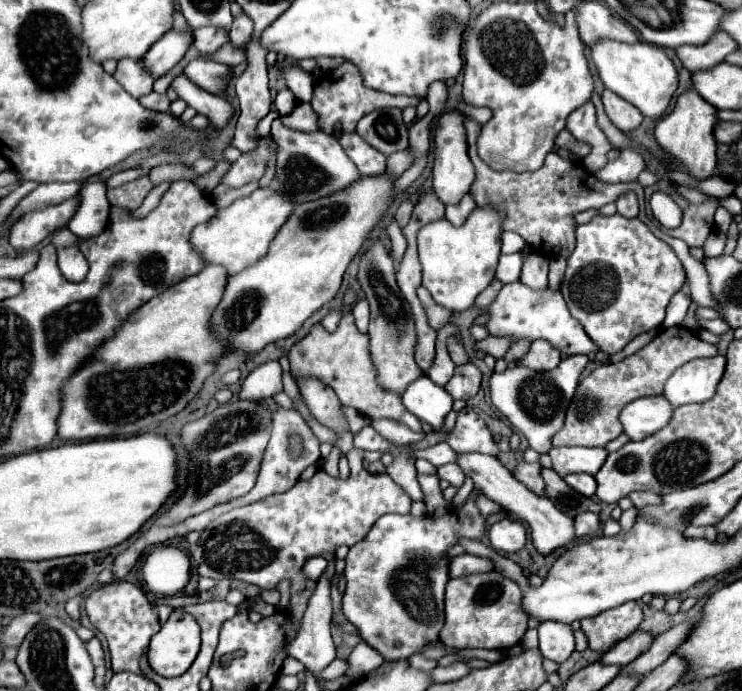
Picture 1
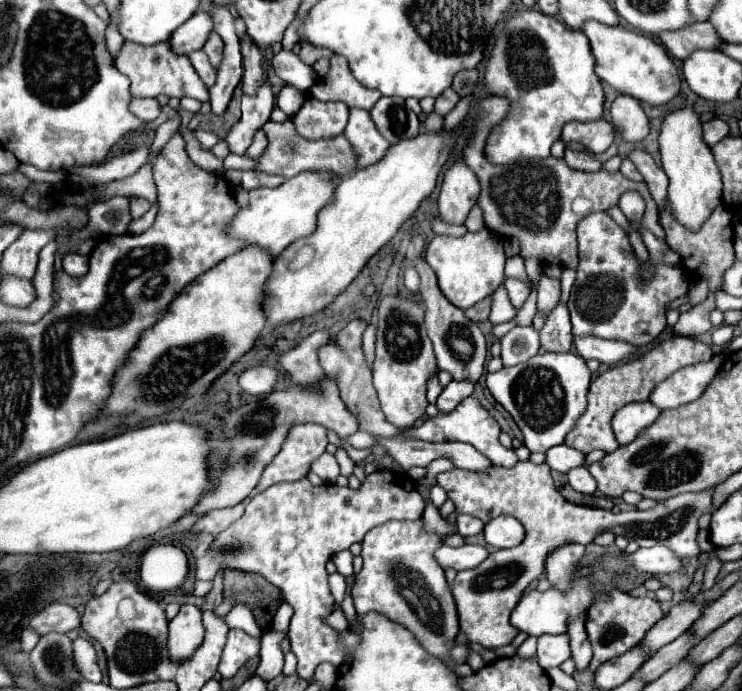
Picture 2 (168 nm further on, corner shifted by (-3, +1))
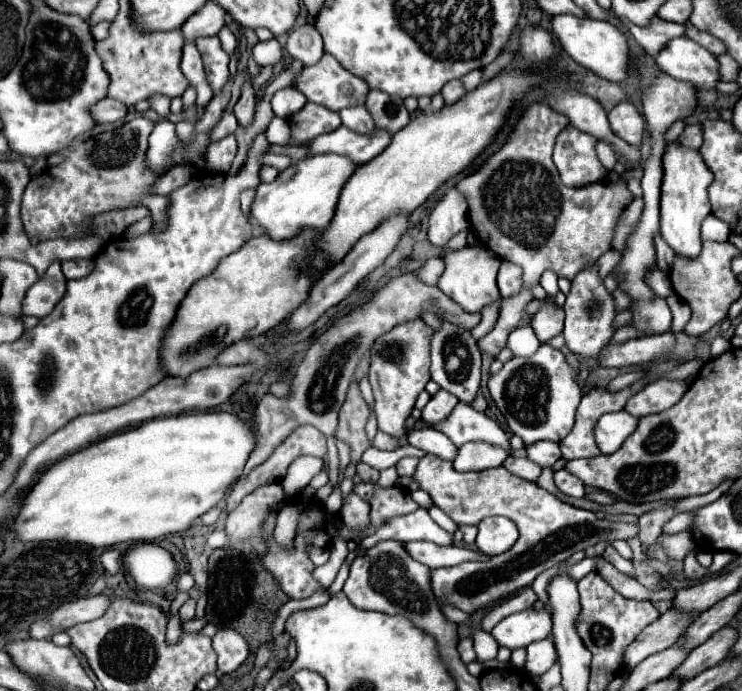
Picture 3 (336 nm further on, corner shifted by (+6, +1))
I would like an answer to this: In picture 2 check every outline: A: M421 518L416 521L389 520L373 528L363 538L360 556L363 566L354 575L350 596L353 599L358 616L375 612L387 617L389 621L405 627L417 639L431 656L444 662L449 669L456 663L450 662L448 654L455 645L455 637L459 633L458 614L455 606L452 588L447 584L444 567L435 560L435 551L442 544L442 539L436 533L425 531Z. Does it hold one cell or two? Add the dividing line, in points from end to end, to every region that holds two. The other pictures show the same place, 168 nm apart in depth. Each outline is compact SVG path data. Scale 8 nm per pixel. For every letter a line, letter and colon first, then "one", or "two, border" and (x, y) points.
A: one

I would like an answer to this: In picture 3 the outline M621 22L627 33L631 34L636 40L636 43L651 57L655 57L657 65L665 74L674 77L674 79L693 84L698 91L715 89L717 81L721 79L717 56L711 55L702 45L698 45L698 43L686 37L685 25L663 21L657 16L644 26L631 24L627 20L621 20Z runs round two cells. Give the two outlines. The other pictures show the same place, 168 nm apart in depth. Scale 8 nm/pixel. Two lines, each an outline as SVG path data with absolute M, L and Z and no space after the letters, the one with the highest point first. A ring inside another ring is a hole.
M654 17L649 24L638 26L631 24L627 20L621 20L627 33L631 34L636 43L650 54L651 57L658 55L666 43L673 41L676 37L685 36L685 25L663 21L659 17Z
M682 36L666 43L666 46L656 55L655 61L660 70L670 75L670 77L691 83L698 91L706 91L715 89L717 81L721 79L718 68L719 62L716 57L711 55L707 49L704 49L702 45L698 45L698 43L686 36Z

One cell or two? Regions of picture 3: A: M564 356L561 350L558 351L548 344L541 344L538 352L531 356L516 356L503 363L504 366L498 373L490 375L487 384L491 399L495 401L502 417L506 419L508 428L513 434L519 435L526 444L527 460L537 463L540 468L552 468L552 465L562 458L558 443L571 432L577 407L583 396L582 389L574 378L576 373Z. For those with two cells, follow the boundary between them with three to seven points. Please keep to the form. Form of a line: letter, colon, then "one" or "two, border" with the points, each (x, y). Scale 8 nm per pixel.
A: two, border (557, 443), (553, 440), (536, 440), (526, 445)

